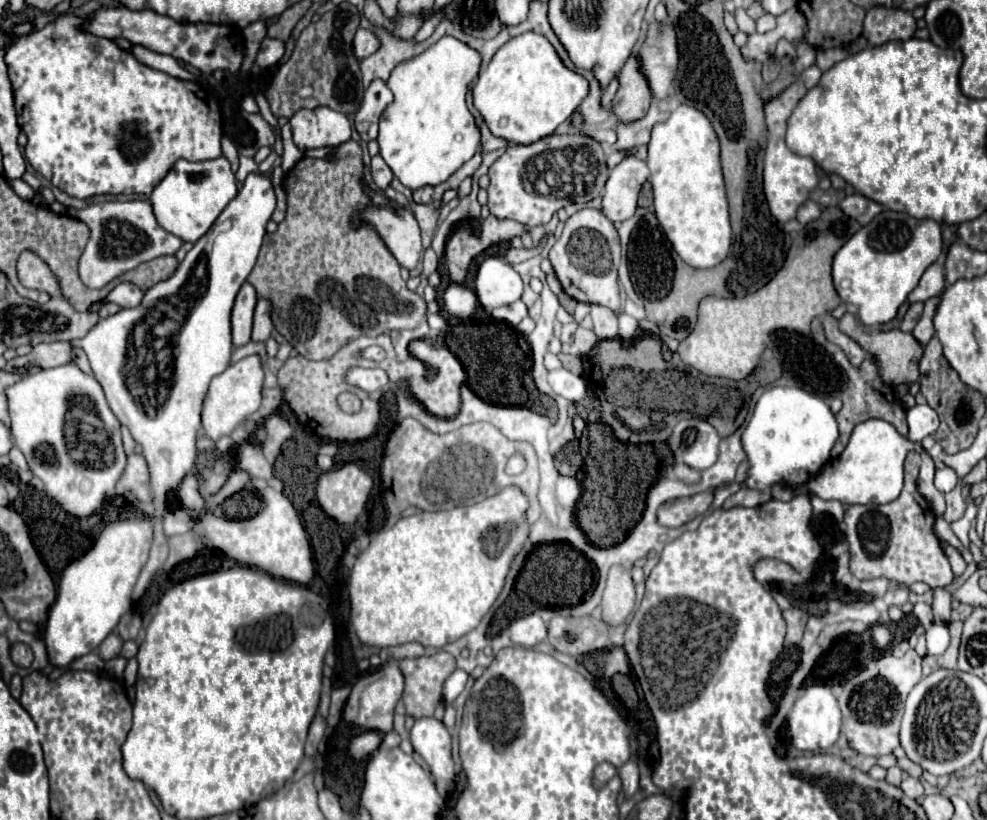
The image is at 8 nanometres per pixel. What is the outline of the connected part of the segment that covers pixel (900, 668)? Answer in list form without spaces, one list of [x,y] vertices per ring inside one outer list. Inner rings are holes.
[[[914,649],[908,651],[908,661],[904,657],[896,659],[894,655],[886,653],[880,659],[876,659],[870,667],[842,683],[842,697],[840,697],[840,709],[842,709],[842,733],[848,739],[848,745],[862,753],[862,755],[888,755],[892,753],[900,743],[898,743],[898,729],[900,729],[900,719],[904,711],[904,701],[906,695],[916,687],[916,683],[922,679],[922,669],[920,669],[920,657],[916,655]],[[876,665],[876,669],[872,669]],[[908,675],[908,681],[904,683],[904,677]],[[900,685],[900,687],[894,687]]]

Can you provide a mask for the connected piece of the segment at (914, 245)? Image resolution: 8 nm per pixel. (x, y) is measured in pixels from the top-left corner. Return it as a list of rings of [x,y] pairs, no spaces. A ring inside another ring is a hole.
[[[884,209],[858,233],[854,233],[834,255],[832,279],[842,301],[856,305],[856,317],[862,325],[888,323],[896,317],[898,307],[918,285],[922,273],[940,257],[940,225],[932,219],[914,219],[908,213]]]

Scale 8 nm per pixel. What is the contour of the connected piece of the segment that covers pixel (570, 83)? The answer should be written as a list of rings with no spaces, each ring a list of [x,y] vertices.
[[[522,33],[504,43],[482,69],[474,87],[474,107],[482,113],[494,137],[530,145],[564,123],[588,93],[588,81],[566,69],[550,41],[538,33]]]

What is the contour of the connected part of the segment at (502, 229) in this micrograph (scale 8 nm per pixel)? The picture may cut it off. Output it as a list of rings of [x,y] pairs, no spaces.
[[[486,217],[480,223],[480,233],[486,245],[494,245],[498,241],[510,241],[512,237],[520,237],[526,231],[526,227],[518,221],[512,219],[496,219],[496,217]]]

